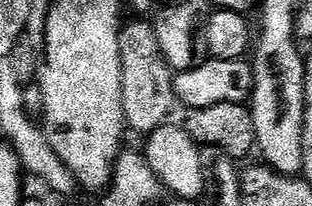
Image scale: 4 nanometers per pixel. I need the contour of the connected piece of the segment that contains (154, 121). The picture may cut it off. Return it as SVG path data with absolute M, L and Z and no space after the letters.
M134 18L130 25L118 33L120 54L122 55L122 109L126 127L132 133L149 134L171 119L170 111L176 108L174 94L174 69L168 66L156 42L156 30L146 18Z

